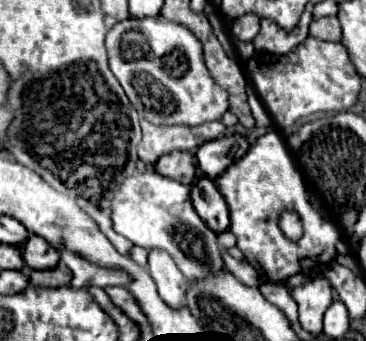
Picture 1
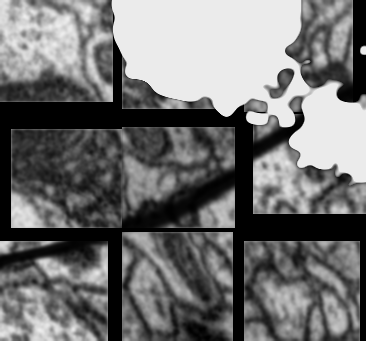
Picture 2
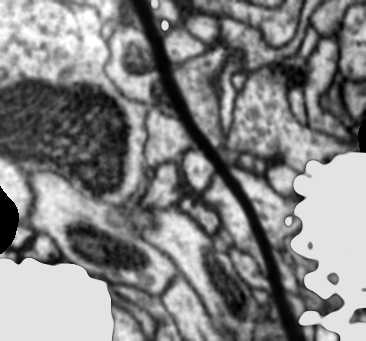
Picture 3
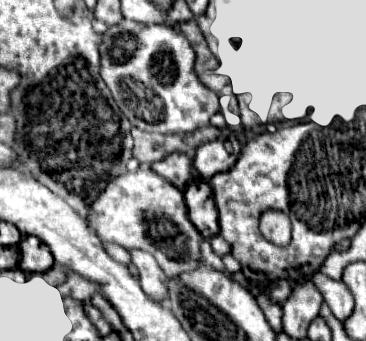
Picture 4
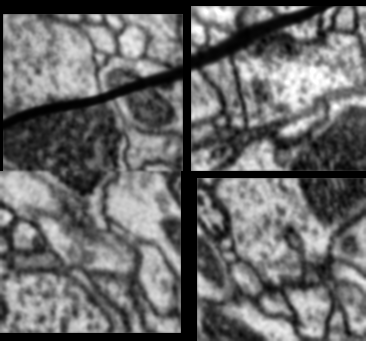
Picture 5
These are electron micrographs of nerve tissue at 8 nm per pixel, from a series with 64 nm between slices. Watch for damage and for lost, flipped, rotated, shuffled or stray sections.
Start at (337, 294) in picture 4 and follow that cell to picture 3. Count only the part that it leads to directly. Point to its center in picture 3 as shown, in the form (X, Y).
(325, 338)

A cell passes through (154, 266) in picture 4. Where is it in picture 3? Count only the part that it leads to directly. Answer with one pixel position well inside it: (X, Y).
(194, 324)

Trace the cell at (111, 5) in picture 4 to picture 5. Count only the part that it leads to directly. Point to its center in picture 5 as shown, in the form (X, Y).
(103, 40)

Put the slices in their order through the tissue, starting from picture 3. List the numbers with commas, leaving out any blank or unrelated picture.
3, 2, 5, 1, 4

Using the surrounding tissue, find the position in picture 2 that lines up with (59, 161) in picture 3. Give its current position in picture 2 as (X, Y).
(61, 195)

